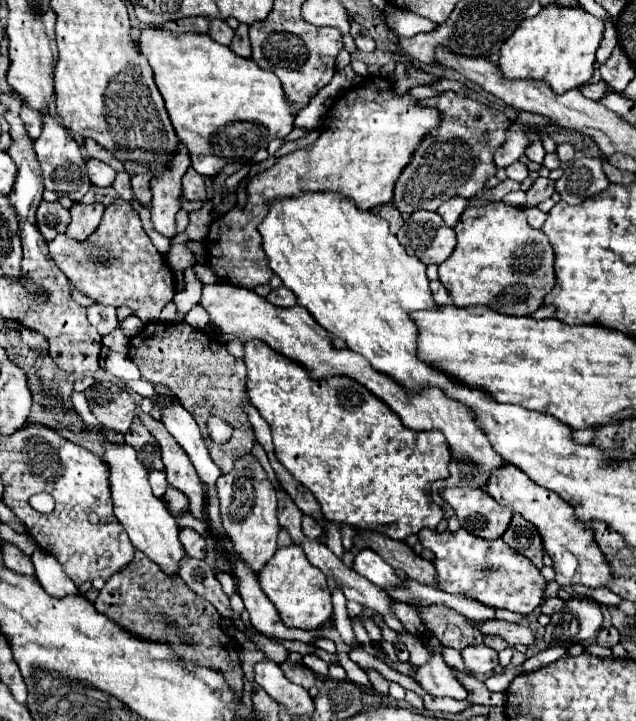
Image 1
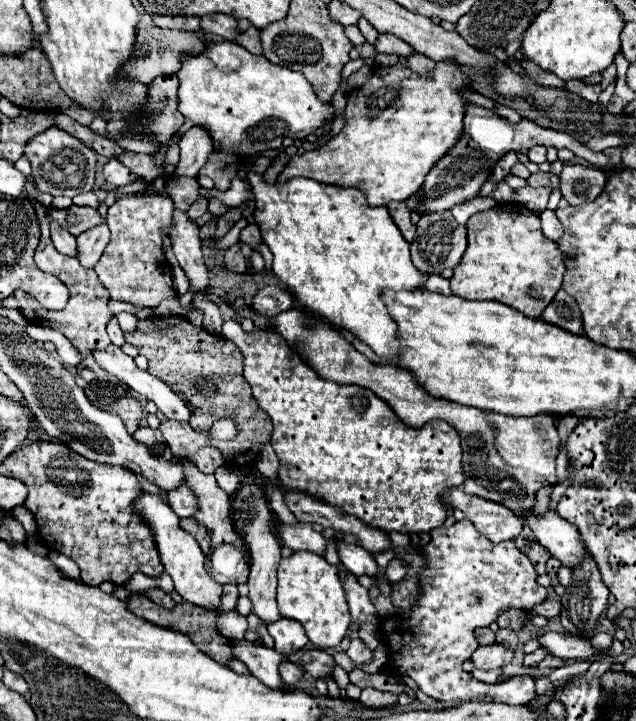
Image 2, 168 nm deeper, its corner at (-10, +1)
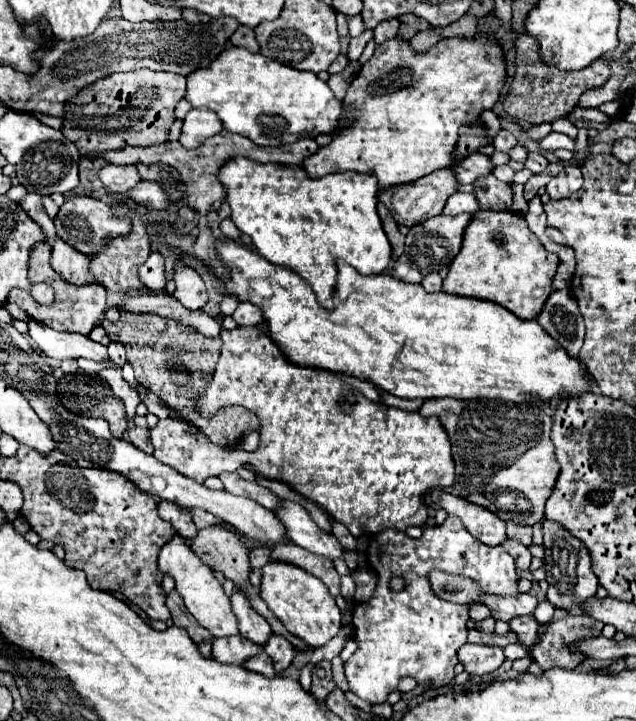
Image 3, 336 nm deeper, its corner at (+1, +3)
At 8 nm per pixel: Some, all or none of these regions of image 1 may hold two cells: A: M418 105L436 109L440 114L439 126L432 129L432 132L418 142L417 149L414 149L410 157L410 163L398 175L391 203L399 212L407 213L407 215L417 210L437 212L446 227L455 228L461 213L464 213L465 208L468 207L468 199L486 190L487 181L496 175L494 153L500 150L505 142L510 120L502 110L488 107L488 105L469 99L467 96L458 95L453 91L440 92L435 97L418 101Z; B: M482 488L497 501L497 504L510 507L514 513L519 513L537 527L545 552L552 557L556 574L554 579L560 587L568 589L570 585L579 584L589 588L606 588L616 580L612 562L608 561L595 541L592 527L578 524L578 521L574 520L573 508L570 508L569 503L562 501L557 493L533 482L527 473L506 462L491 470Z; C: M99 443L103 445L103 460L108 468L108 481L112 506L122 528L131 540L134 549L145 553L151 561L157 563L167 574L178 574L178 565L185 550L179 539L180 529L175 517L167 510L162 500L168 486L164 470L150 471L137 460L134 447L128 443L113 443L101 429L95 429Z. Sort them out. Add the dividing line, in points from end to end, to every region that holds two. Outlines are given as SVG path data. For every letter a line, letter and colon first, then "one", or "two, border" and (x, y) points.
A: two, border (467, 199), (460, 195), (451, 196), (436, 211)
B: one
C: two, border (149, 472), (147, 479), (150, 488), (155, 495), (161, 498)

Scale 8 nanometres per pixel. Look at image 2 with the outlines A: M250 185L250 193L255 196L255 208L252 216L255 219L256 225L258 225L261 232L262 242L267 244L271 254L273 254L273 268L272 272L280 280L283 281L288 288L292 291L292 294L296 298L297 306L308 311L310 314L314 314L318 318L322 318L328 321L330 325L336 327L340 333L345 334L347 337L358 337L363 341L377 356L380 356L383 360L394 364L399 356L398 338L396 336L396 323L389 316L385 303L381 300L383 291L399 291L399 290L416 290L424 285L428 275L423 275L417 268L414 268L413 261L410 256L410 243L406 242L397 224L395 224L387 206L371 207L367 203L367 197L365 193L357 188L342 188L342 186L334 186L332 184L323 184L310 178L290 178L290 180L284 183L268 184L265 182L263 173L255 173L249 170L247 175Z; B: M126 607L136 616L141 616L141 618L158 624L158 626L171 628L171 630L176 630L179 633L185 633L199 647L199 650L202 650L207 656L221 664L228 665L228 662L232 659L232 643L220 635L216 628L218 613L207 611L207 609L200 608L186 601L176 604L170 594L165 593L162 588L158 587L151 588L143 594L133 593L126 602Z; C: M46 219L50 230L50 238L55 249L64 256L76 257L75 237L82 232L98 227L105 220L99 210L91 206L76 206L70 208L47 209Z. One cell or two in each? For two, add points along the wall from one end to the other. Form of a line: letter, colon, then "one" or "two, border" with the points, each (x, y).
A: one
B: two, border (143, 594), (166, 609), (172, 608), (176, 604)
C: two, border (50, 209), (50, 215), (74, 238)

